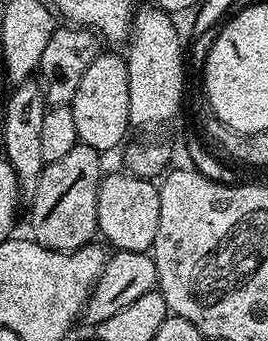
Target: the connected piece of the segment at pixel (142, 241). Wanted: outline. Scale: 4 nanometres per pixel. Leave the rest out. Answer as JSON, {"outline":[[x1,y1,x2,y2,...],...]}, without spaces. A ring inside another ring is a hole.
{"outline":[[129,172,121,173,107,173,98,185,98,203,96,204,98,234,114,250,144,254,153,247,156,240,156,227,160,224,158,186,151,179,138,178]]}

